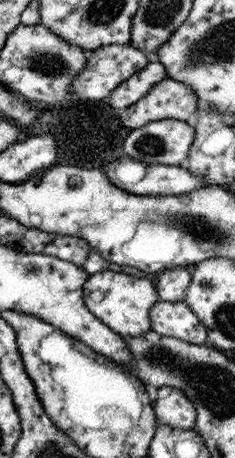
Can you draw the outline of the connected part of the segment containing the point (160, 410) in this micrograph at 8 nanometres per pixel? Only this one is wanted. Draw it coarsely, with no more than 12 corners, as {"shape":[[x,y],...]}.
{"shape":[[176,389],[152,391],[158,421],[195,428],[195,408]]}

